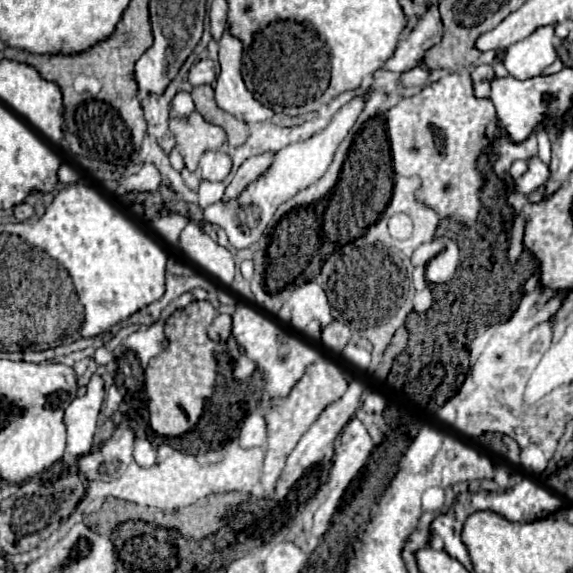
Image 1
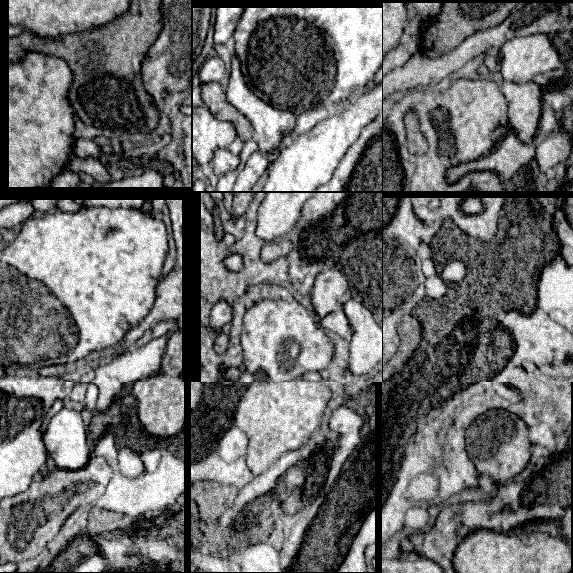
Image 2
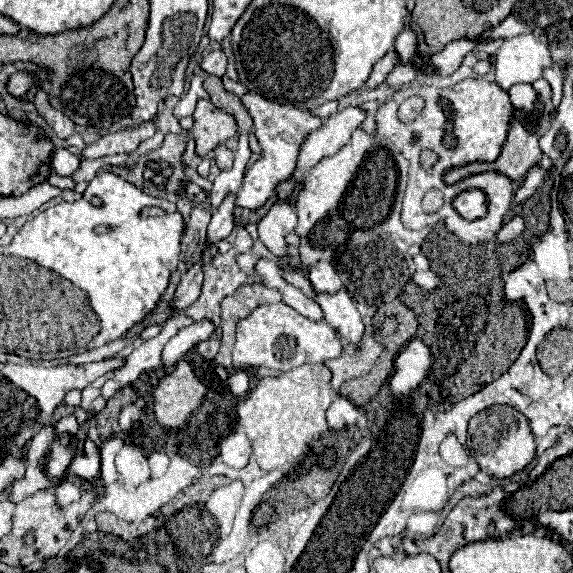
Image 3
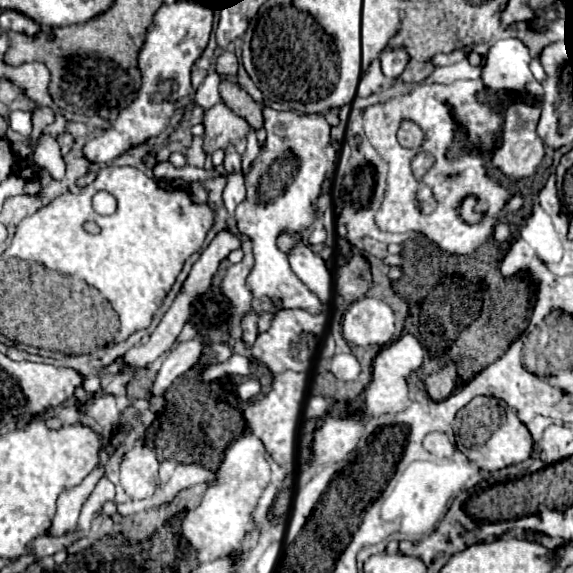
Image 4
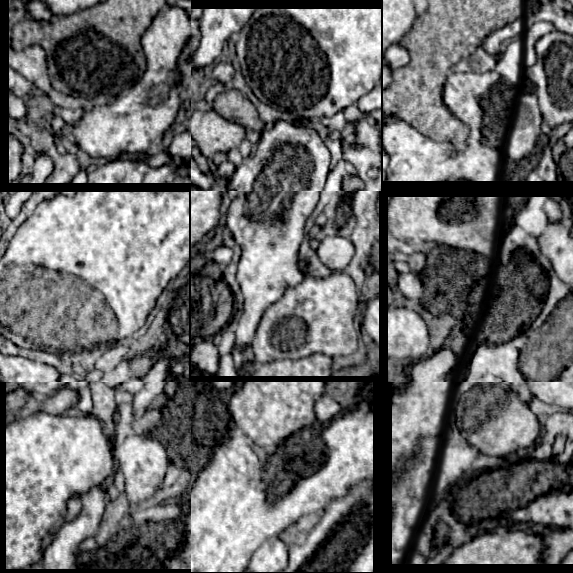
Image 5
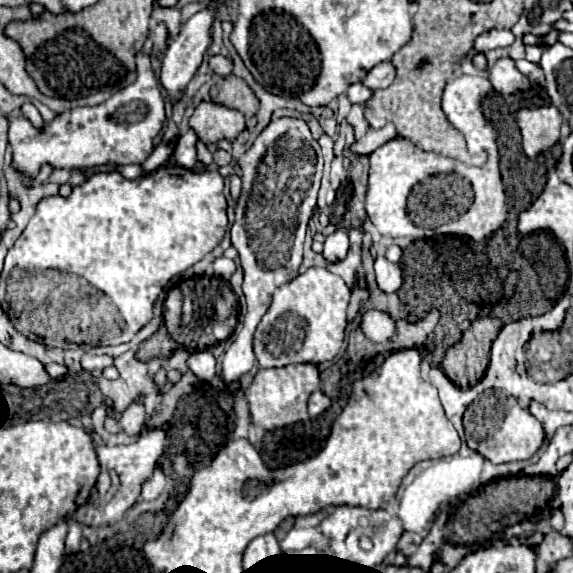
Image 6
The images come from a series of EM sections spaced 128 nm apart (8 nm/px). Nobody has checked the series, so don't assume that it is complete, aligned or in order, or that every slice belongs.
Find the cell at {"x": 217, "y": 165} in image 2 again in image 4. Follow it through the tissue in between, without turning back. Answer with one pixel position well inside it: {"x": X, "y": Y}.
{"x": 233, "y": 163}

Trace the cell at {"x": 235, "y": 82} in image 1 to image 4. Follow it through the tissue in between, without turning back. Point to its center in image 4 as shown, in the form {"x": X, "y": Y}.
{"x": 283, "y": 185}

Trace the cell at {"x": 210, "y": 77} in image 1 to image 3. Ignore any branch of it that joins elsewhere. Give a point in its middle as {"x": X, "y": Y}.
{"x": 214, "y": 63}

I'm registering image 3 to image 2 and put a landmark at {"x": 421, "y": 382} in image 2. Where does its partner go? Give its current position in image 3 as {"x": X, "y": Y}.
{"x": 423, "y": 383}

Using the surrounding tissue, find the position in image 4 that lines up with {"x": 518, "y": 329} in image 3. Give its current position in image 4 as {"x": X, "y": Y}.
{"x": 506, "y": 327}

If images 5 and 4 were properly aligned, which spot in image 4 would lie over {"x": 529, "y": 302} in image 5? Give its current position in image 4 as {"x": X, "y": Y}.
{"x": 531, "y": 298}

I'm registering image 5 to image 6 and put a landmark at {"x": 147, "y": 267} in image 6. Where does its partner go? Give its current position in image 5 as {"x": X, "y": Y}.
{"x": 149, "y": 268}

